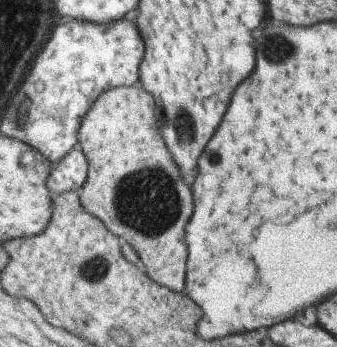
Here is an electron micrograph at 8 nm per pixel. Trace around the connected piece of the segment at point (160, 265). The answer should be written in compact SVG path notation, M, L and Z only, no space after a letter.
M139 81L133 87L117 87L115 91L107 91L99 97L79 131L79 147L89 159L89 179L81 189L81 201L85 211L103 219L107 227L123 239L123 243L129 243L137 251L143 269L157 283L177 293L185 293L189 277L185 227L193 213L193 193L171 155L157 115L157 99Z

